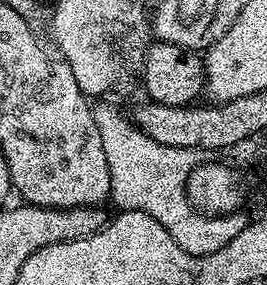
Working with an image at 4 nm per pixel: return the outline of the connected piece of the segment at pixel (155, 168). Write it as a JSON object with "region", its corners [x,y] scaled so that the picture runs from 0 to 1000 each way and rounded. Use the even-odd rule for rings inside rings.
{"region":[[[348,372],[348,418],[371,435],[371,477],[386,477],[386,533],[401,533],[401,589],[416,604],[412,698],[431,712],[434,733],[517,737],[551,744],[715,898],[775,898],[820,884],[925,786],[903,744],[820,754],[798,761],[757,751],[704,702],[693,670],[704,621],[738,582],[760,568],[757,530],[730,519],[640,519],[625,505],[596,505],[566,491],[566,477],[498,439],[494,411],[479,396],[434,386],[423,372]]]}

